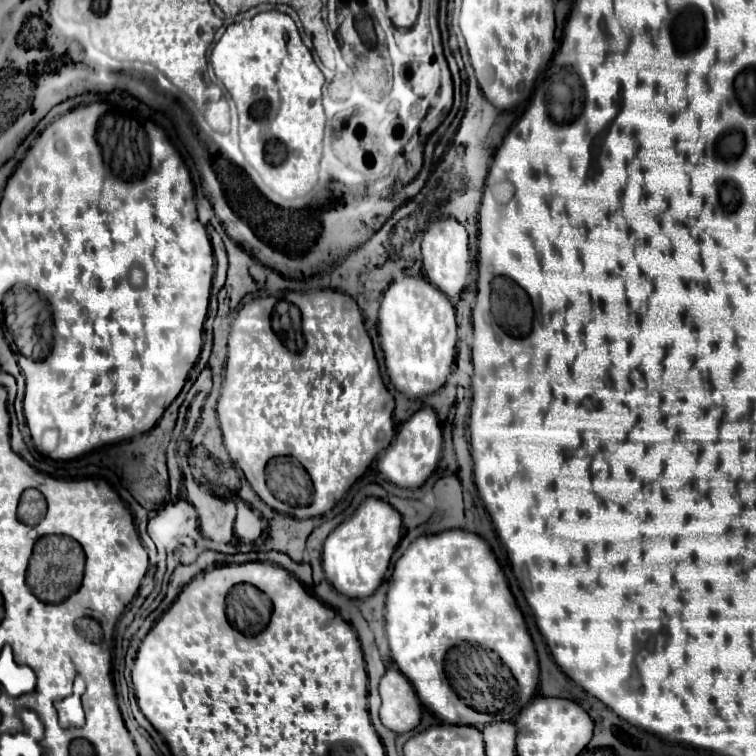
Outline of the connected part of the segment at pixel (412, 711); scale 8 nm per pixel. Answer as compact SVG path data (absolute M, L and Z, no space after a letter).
M390 666L386 670L378 692L382 698L380 720L388 730L402 734L420 724L420 700L408 678L398 668Z

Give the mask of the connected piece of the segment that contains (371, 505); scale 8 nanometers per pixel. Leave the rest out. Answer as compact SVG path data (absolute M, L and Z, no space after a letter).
M366 498L358 510L330 532L322 551L322 567L328 582L348 598L368 598L384 582L390 558L402 536L402 516L380 498Z

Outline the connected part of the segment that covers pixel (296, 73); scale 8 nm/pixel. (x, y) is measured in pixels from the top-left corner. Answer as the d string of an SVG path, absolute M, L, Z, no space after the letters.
M268 10L258 12L250 20L232 22L222 38L214 42L210 64L216 78L226 86L236 102L240 118L240 150L244 152L248 164L282 198L300 198L308 194L318 182L318 164L322 158L324 74L312 60L310 50L304 46L294 20L284 12Z

